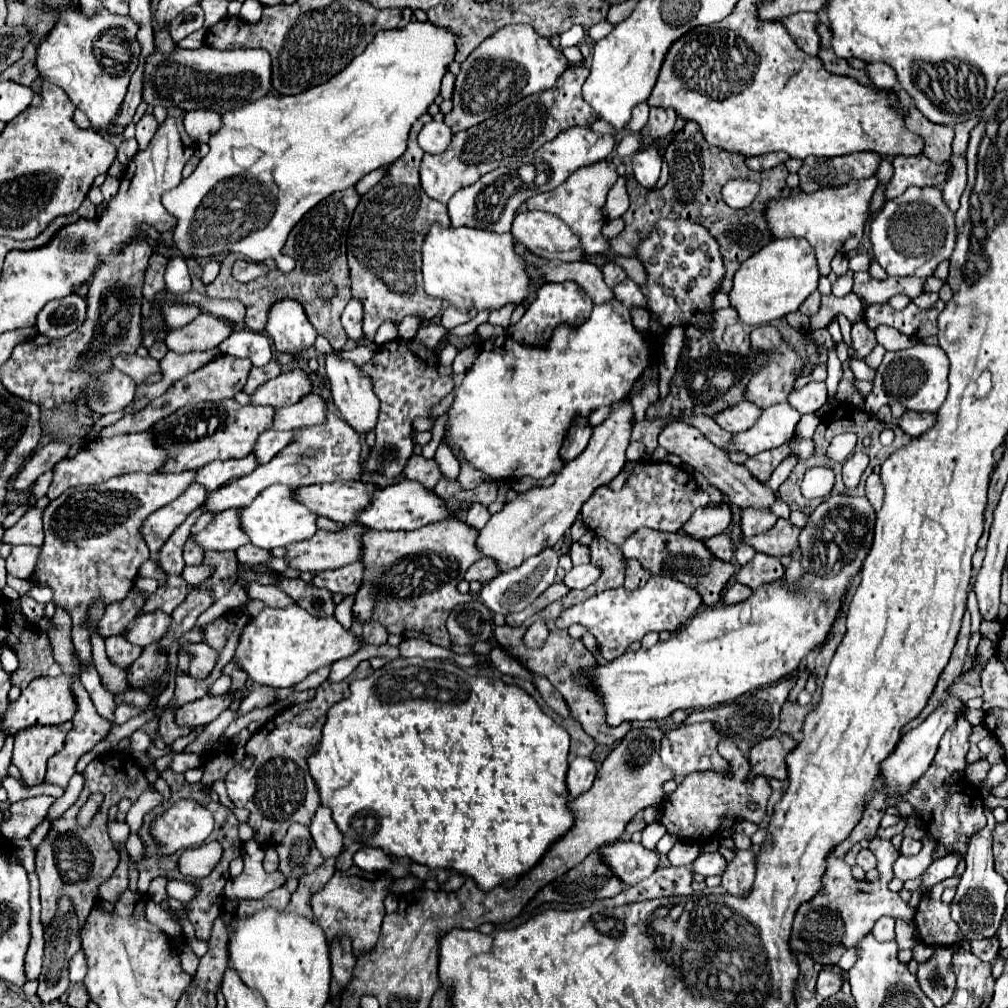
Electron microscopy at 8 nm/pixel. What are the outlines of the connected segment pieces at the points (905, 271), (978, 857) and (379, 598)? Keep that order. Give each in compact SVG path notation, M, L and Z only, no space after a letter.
M909 187L897 199L885 201L883 209L871 219L871 245L877 263L887 271L887 275L897 277L931 277L935 267L949 259L955 249L955 213L945 205L941 189L937 187Z
M985 808L984 814L987 819L987 827L973 837L969 851L967 851L967 869L957 885L957 893L951 901L951 919L959 925L961 933L965 933L965 939L989 939L997 933L1001 919L1005 915L1005 893L1007 883L999 873L993 869L993 853L991 853L991 831L995 825L995 817L992 812Z
M453 517L453 521L437 521L429 523L421 529L413 531L367 531L361 535L361 563L367 571L363 571L363 581L355 593L353 603L353 619L361 625L367 621L381 623L387 633L395 633L401 637L419 637L427 639L435 645L447 647L451 645L449 633L445 629L445 617L449 615L449 609L457 603L469 601L457 591L457 583L463 579L465 571L471 563L481 559L481 553L477 553L475 539L477 529L469 527L465 521Z

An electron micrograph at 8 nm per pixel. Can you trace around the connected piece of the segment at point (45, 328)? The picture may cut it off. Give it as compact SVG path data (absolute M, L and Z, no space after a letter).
M67 295L63 299L49 301L37 315L37 329L41 335L61 339L81 327L87 315L87 303L83 297Z

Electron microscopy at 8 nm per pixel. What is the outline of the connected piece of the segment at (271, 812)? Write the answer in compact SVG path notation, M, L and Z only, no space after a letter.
M363 661L341 683L331 683L331 681L321 683L317 687L317 695L313 701L299 703L281 711L249 739L247 753L255 757L255 763L251 769L231 769L225 777L225 787L229 799L237 807L245 807L251 811L249 825L257 831L255 841L259 845L281 843L289 825L293 823L309 825L313 817L313 809L317 809L319 805L319 793L317 793L317 785L313 793L313 777L307 767L307 757L313 755L319 747L321 729L325 725L329 707L333 707L339 699L343 699L343 693L347 693L347 687L353 679L363 679L369 677L371 673L373 669L369 661Z

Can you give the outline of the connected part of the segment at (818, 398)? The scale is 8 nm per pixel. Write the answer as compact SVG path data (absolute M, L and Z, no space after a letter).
M807 383L801 389L793 389L793 393L789 395L787 401L801 415L813 413L827 403L827 387L825 387L825 383Z

